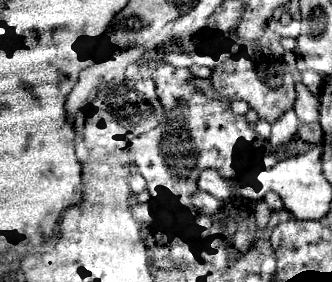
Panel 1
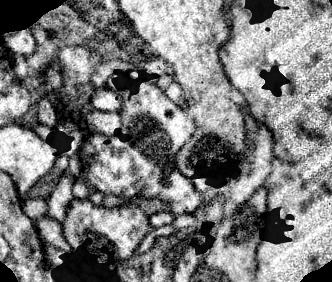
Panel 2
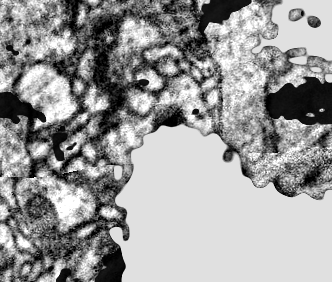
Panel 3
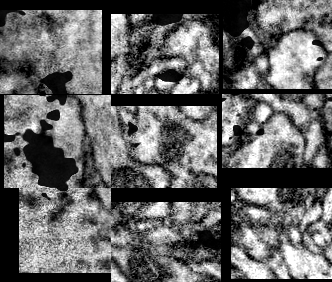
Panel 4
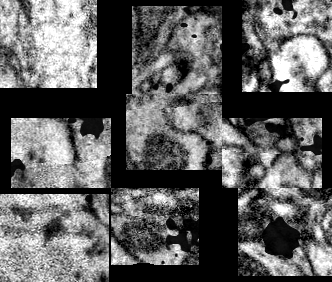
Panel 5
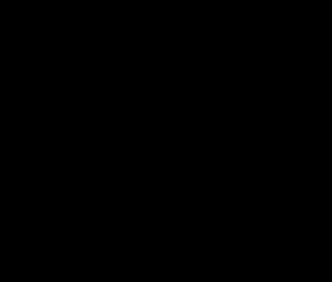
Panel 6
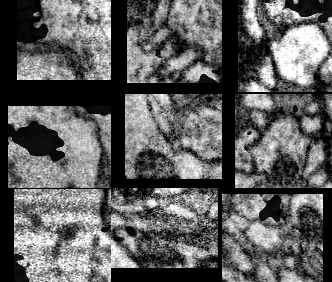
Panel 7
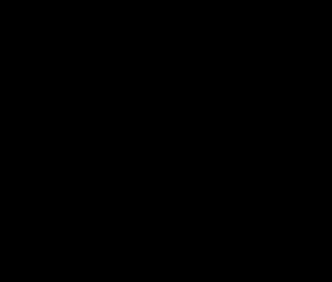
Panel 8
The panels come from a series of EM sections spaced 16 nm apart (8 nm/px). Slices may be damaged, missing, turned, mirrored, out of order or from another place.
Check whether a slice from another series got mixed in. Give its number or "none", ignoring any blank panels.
none

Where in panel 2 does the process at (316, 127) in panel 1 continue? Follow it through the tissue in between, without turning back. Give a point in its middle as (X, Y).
(34, 208)

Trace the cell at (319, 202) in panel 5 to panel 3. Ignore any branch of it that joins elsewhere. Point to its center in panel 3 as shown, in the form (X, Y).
(53, 207)

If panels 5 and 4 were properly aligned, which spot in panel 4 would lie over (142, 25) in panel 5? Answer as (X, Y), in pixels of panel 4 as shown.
(135, 32)

